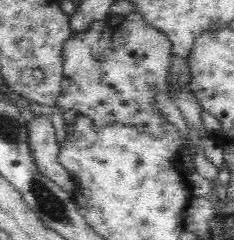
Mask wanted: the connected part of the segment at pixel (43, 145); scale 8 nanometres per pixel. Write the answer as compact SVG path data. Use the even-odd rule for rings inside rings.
M34 116L27 125L27 132L29 132L31 156L39 174L53 181L65 192L73 194L74 179L59 162L59 145L51 117Z

